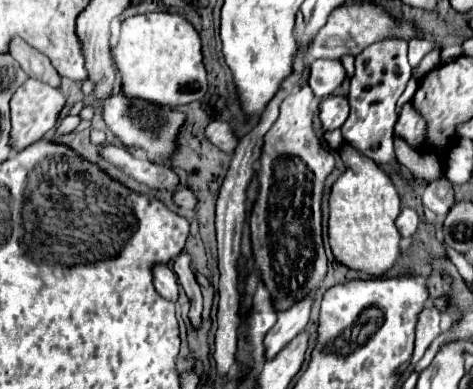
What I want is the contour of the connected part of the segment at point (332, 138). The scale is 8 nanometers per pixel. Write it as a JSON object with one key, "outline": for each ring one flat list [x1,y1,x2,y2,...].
{"outline":[[340,129,325,131,323,133,323,139,329,144,329,147,335,151,337,151,341,147,342,143,345,142]]}

